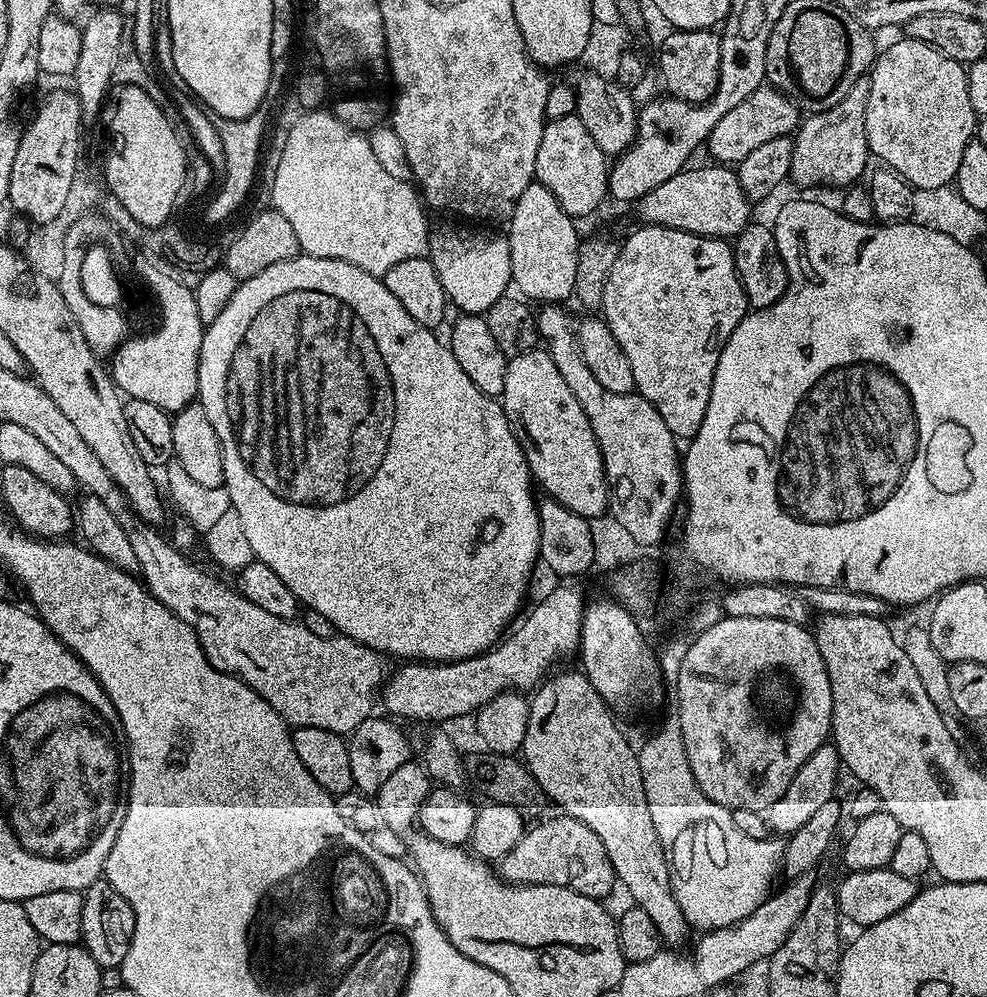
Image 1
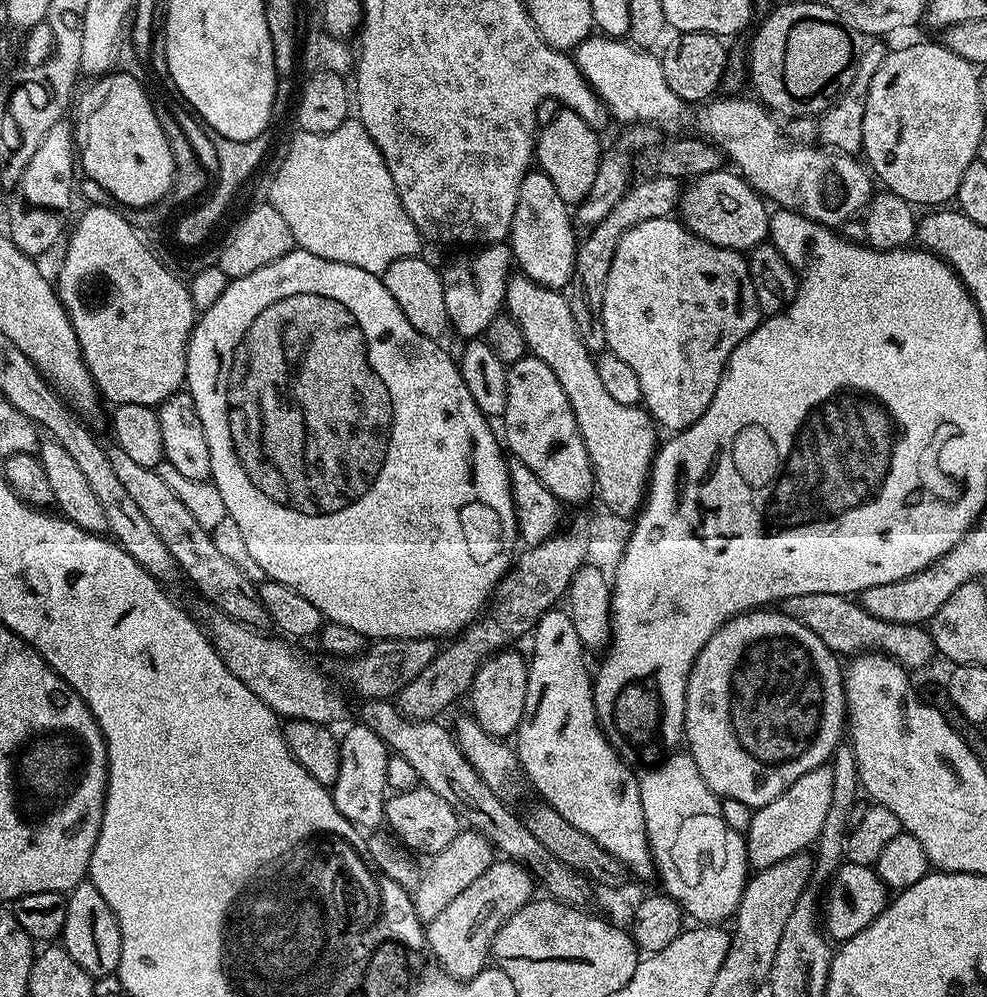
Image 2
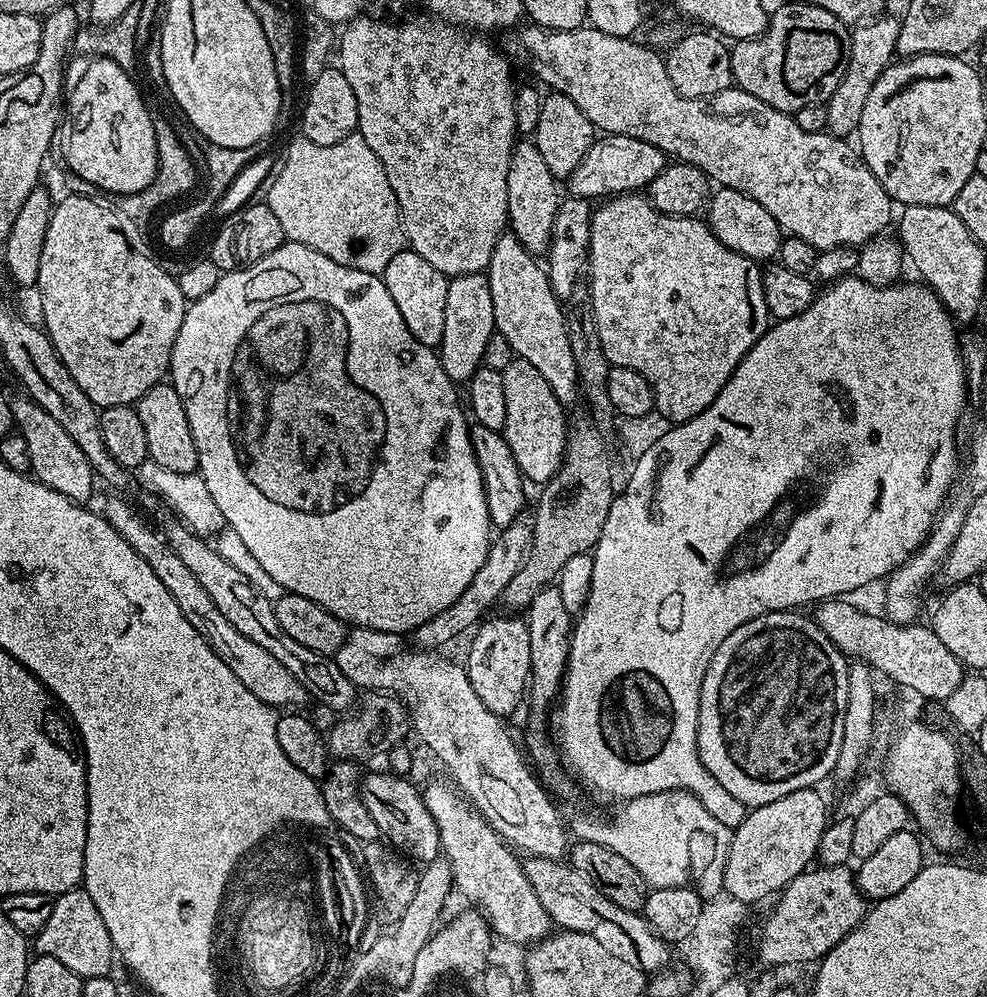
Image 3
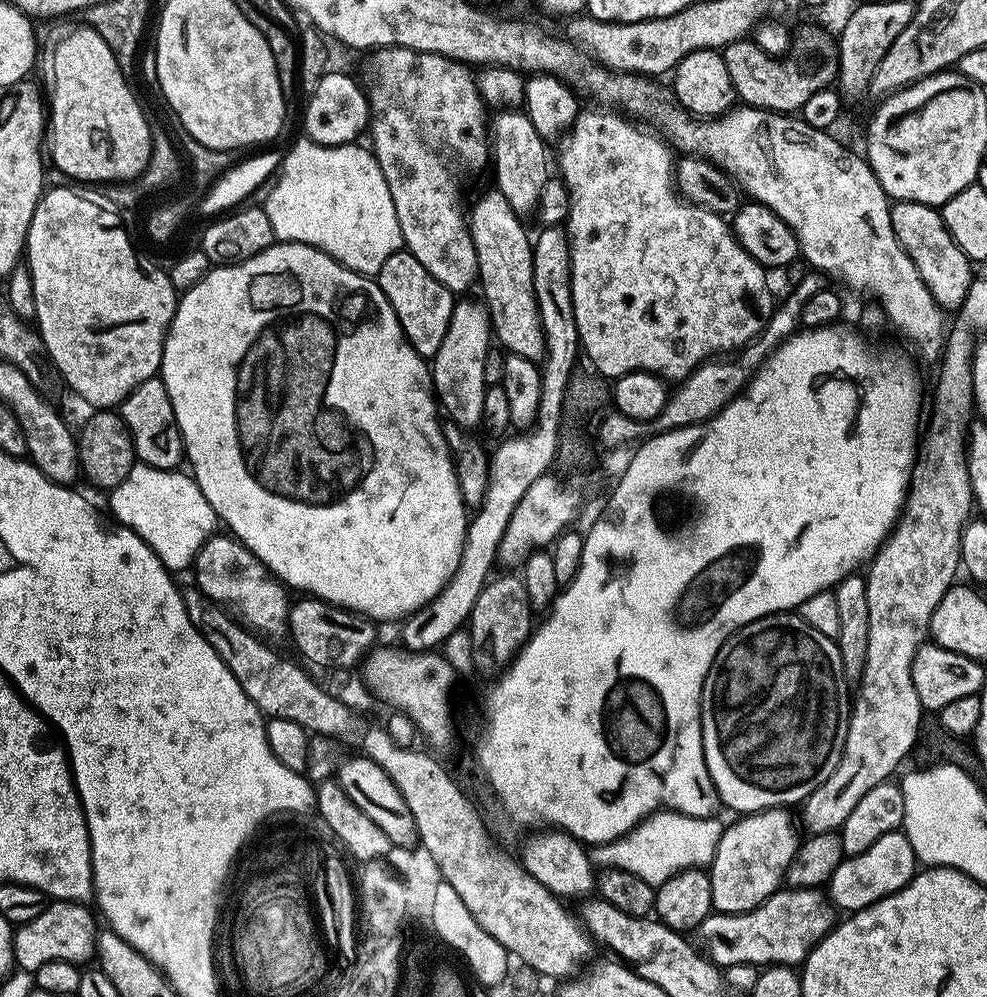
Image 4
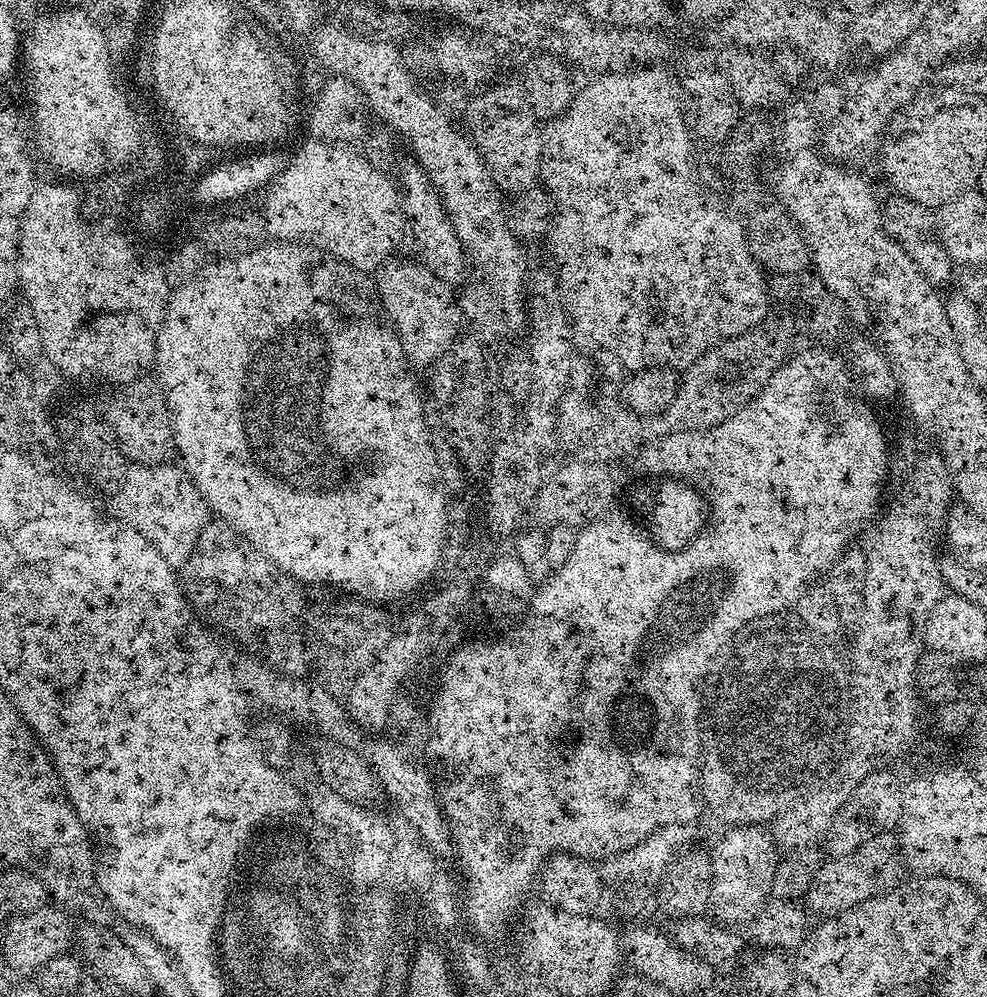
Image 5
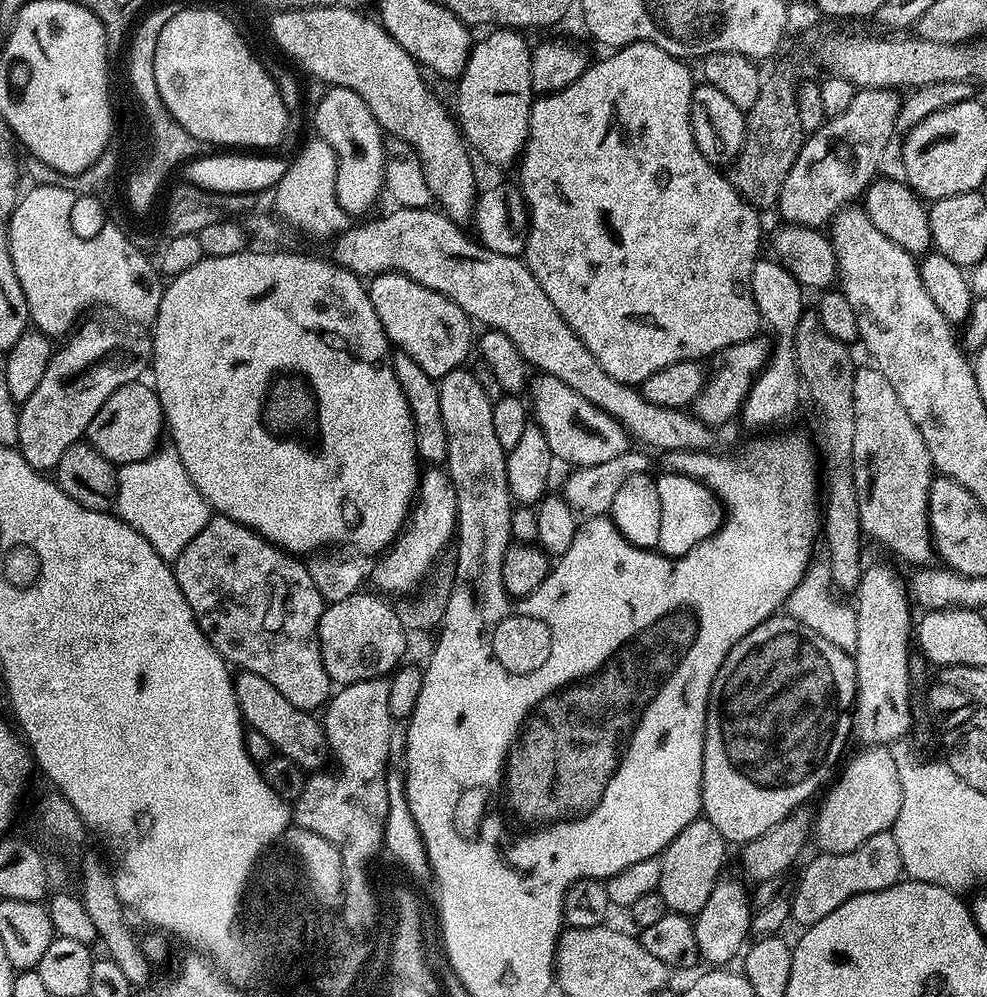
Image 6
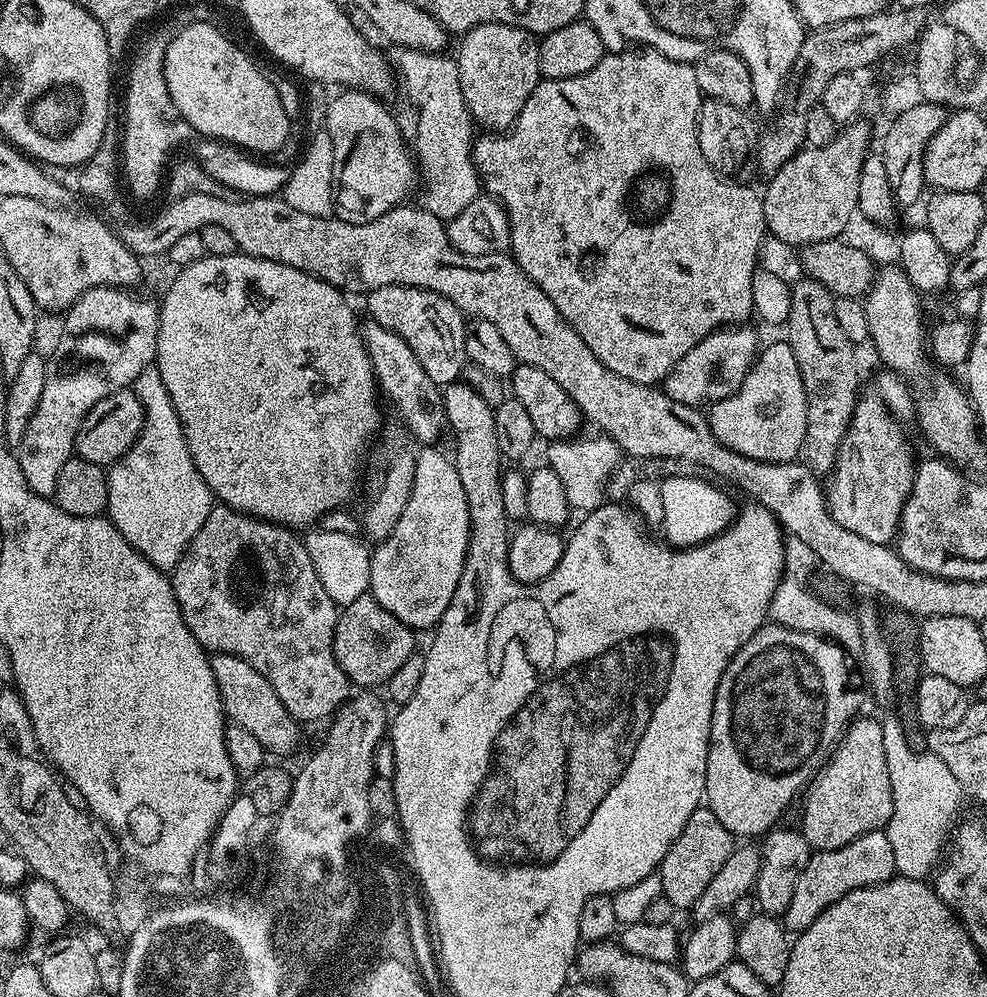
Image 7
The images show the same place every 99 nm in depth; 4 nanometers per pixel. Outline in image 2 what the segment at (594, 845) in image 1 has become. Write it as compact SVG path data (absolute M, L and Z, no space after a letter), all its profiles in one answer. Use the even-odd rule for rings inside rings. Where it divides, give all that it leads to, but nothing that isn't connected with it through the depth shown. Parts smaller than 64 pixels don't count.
M507 858L493 862L480 878L471 882L438 916L427 921L428 948L443 971L456 980L474 978L490 964L492 940L504 921L533 899L534 877L523 864Z

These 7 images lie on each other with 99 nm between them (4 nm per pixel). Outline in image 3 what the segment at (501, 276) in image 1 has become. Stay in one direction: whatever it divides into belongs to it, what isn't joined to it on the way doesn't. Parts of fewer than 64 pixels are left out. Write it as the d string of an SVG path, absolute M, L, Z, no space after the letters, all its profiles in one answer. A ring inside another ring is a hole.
M474 272L451 277L446 294L446 330L442 330L438 355L446 374L454 382L471 380L482 367L486 344L495 332L494 302L490 302L487 275Z

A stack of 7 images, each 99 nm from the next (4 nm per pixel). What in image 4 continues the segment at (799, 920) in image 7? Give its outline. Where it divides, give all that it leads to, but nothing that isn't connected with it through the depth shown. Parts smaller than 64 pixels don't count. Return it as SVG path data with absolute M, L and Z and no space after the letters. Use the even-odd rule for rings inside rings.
M902 830L882 834L874 846L862 850L862 854L845 856L841 864L834 870L826 888L830 899L837 909L851 914L902 890L918 871L918 861L914 854L914 846L910 846L910 838Z

